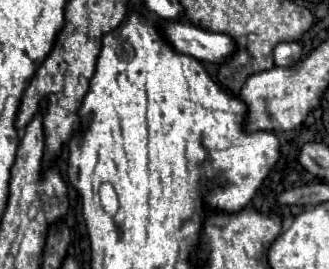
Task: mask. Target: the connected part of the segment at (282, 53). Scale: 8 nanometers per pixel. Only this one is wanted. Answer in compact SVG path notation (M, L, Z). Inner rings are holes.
M282 42L274 48L274 64L282 68L290 68L292 64L298 64L302 58L302 48L296 42Z

